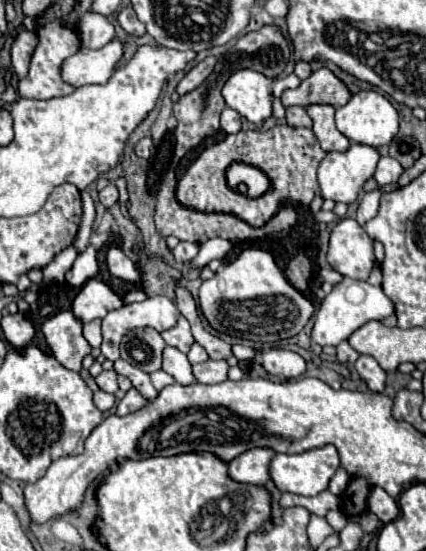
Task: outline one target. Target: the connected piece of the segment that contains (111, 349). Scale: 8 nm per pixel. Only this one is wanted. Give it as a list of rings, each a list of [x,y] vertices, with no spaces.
[[[153,296],[139,304],[129,304],[109,312],[103,318],[103,344],[101,354],[115,362],[119,358],[121,338],[135,328],[153,328],[163,332],[177,324],[177,308],[165,296]]]

